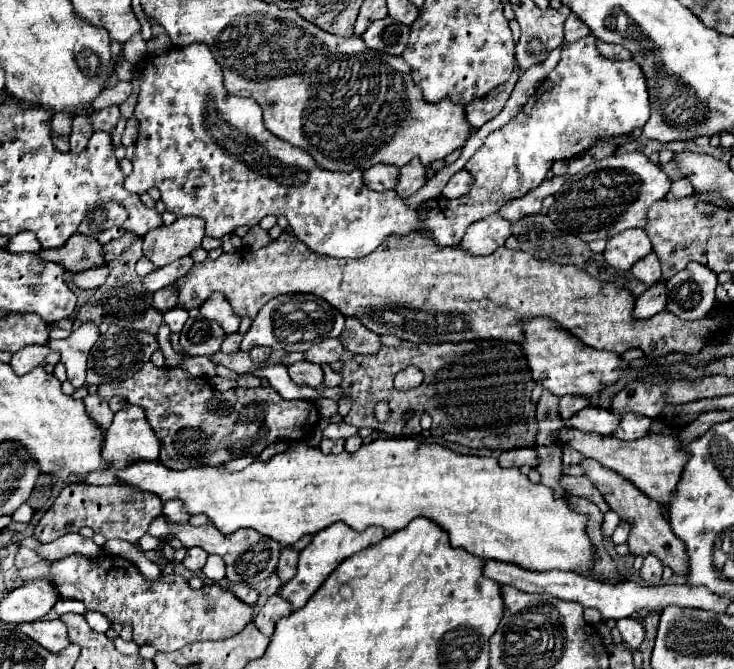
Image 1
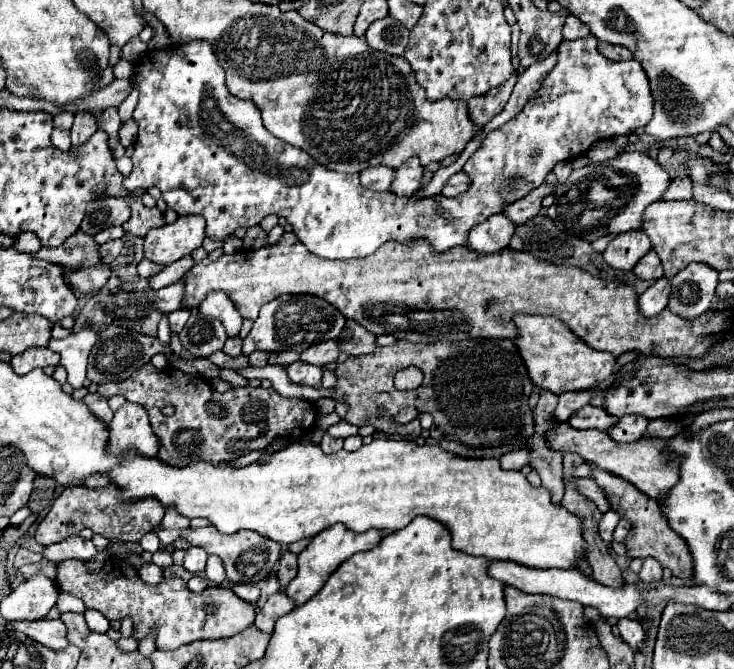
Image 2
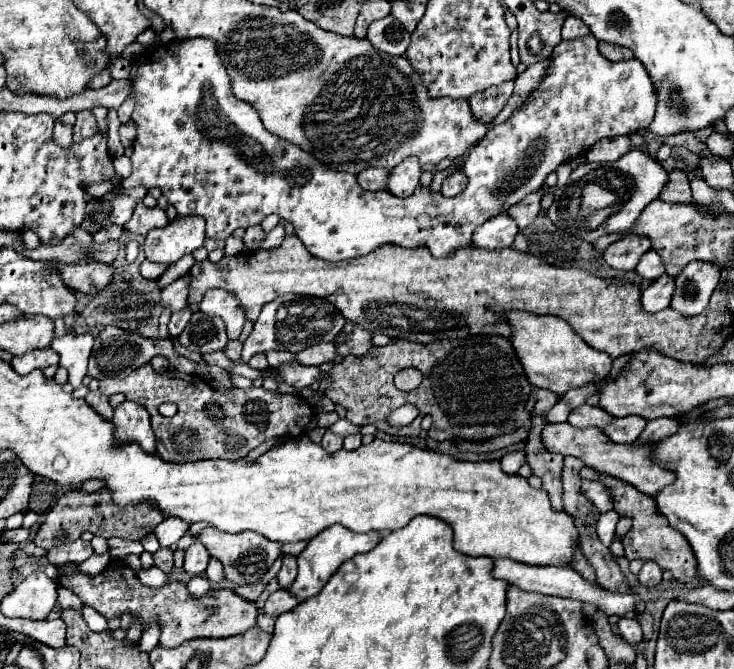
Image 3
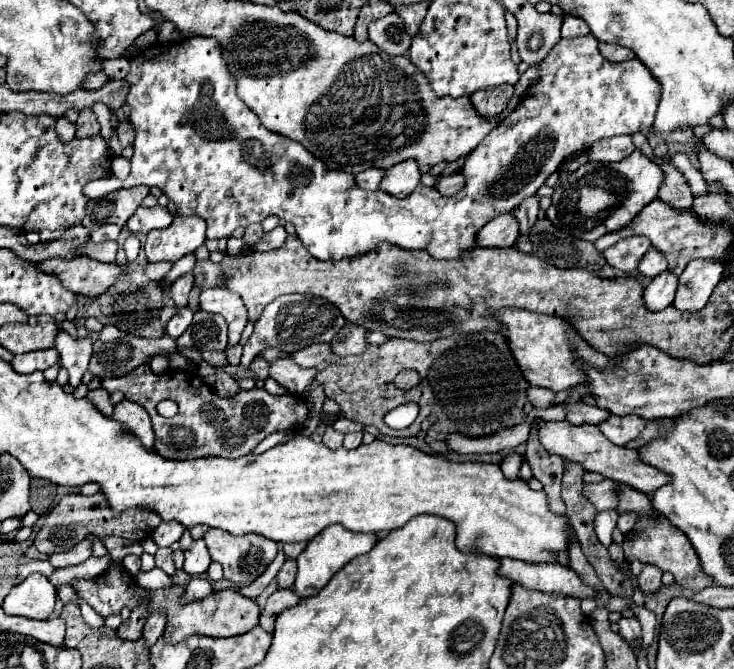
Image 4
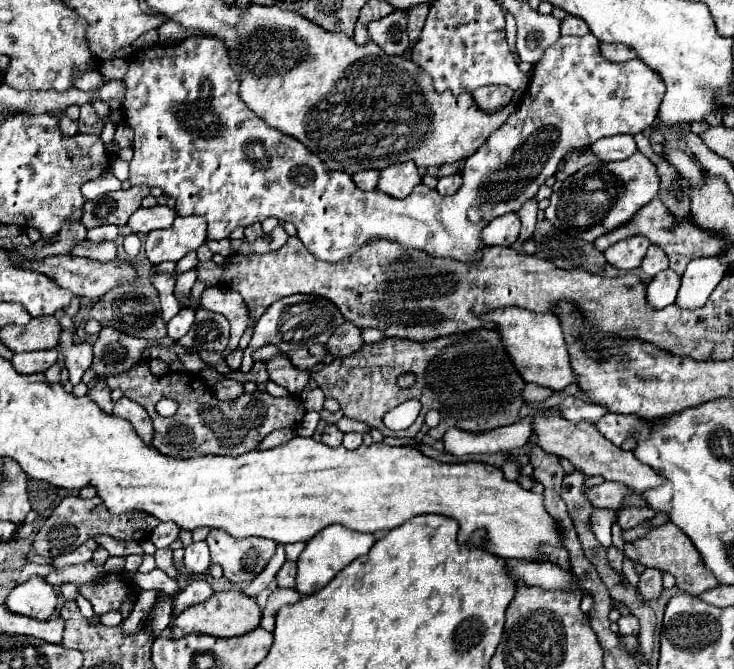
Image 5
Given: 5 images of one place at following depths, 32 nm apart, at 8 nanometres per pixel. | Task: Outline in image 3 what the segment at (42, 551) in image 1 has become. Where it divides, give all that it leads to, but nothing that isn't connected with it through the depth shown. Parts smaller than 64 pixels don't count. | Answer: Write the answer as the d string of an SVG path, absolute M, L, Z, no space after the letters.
M76 540L76 542L70 542L70 544L62 544L62 546L56 546L52 548L46 558L50 564L62 568L66 564L80 564L84 560L88 560L90 556L94 554L92 550L92 544L86 542L86 540Z

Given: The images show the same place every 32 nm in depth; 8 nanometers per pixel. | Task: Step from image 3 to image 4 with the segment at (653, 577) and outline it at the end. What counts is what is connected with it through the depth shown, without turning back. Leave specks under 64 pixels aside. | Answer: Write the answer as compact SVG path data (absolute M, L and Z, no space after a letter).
M644 566L642 574L638 576L638 588L650 596L650 594L656 594L660 588L662 588L662 570L656 568L656 566Z

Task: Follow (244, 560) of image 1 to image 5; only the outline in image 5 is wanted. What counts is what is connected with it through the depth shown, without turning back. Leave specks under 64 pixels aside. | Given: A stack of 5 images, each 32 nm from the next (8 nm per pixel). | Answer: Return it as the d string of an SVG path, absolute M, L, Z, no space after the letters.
M210 530L206 538L212 564L220 564L230 582L252 582L268 564L276 550L274 540L266 538L234 538L224 530Z

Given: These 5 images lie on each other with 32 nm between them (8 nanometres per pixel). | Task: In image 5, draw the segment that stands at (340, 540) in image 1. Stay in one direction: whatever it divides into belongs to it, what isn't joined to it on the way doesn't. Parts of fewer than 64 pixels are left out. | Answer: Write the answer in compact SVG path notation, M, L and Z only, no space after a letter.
M332 524L324 530L320 530L302 550L298 558L298 576L296 576L296 590L302 596L314 594L322 590L340 570L344 570L352 560L358 556L366 554L372 544L374 544L374 534L364 534L364 532L352 532L350 528L344 528L342 524Z

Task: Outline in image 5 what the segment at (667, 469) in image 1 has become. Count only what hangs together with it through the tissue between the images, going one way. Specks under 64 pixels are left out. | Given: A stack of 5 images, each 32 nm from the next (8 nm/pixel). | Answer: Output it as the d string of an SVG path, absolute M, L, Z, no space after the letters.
M534 416L532 430L536 434L536 444L544 452L568 458L584 476L602 476L604 480L626 484L634 492L644 492L644 488L654 488L660 484L660 476L650 466L636 460L632 452L624 452L606 440L592 422L580 420L572 424L562 416Z

